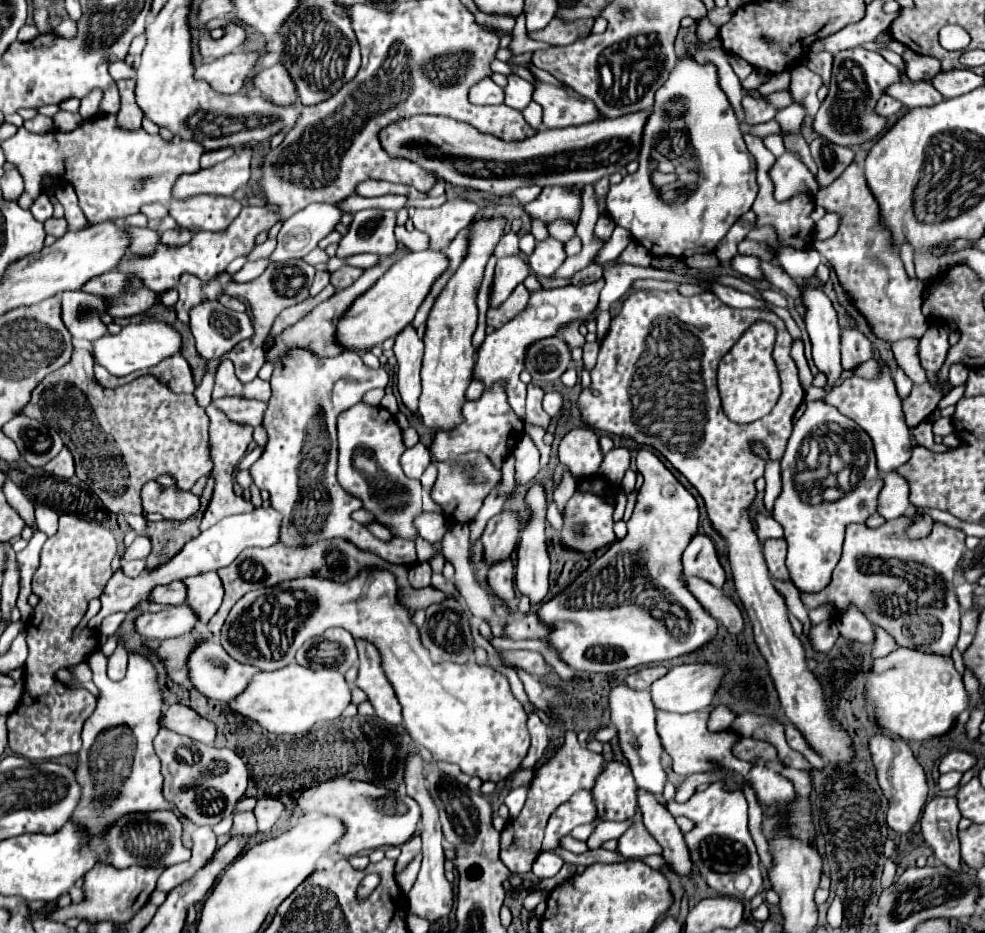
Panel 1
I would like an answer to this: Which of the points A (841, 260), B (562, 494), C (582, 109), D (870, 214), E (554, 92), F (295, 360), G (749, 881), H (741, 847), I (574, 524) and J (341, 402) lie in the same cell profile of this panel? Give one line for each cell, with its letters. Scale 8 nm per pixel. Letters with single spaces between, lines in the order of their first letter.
A D
B
C E
F J
G H
I

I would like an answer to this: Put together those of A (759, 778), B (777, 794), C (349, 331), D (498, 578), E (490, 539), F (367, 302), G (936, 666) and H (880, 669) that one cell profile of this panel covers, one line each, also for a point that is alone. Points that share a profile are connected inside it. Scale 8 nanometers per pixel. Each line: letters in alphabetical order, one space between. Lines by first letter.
A B
C F
D
E
G H

